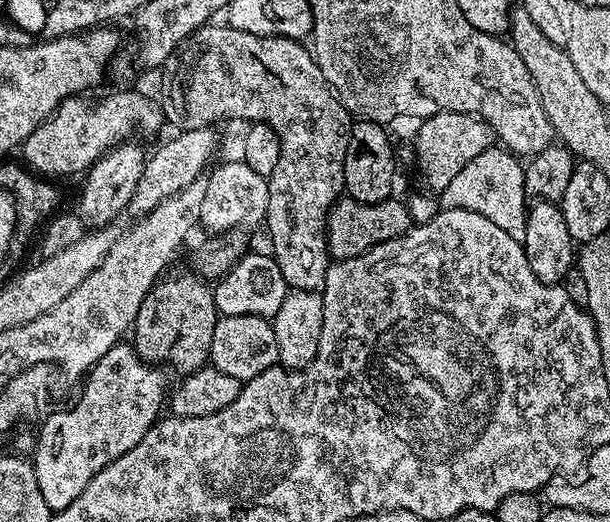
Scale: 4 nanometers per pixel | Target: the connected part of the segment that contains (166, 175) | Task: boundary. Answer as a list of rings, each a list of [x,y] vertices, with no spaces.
[[[210,127],[182,131],[178,133],[178,136],[162,144],[154,153],[152,151],[140,175],[139,184],[136,185],[136,191],[128,208],[129,214],[141,217],[154,209],[156,205],[162,204],[168,197],[201,178],[218,145],[218,137],[213,131],[215,130]]]

